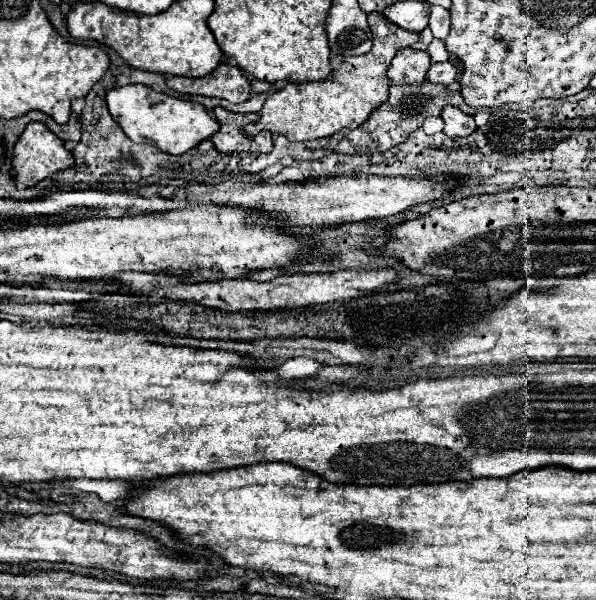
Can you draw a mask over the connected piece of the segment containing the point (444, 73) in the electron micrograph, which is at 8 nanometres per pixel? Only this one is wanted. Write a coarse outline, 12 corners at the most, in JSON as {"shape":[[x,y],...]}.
{"shape":[[450,62],[432,64],[426,72],[428,82],[444,84],[456,80]]}

